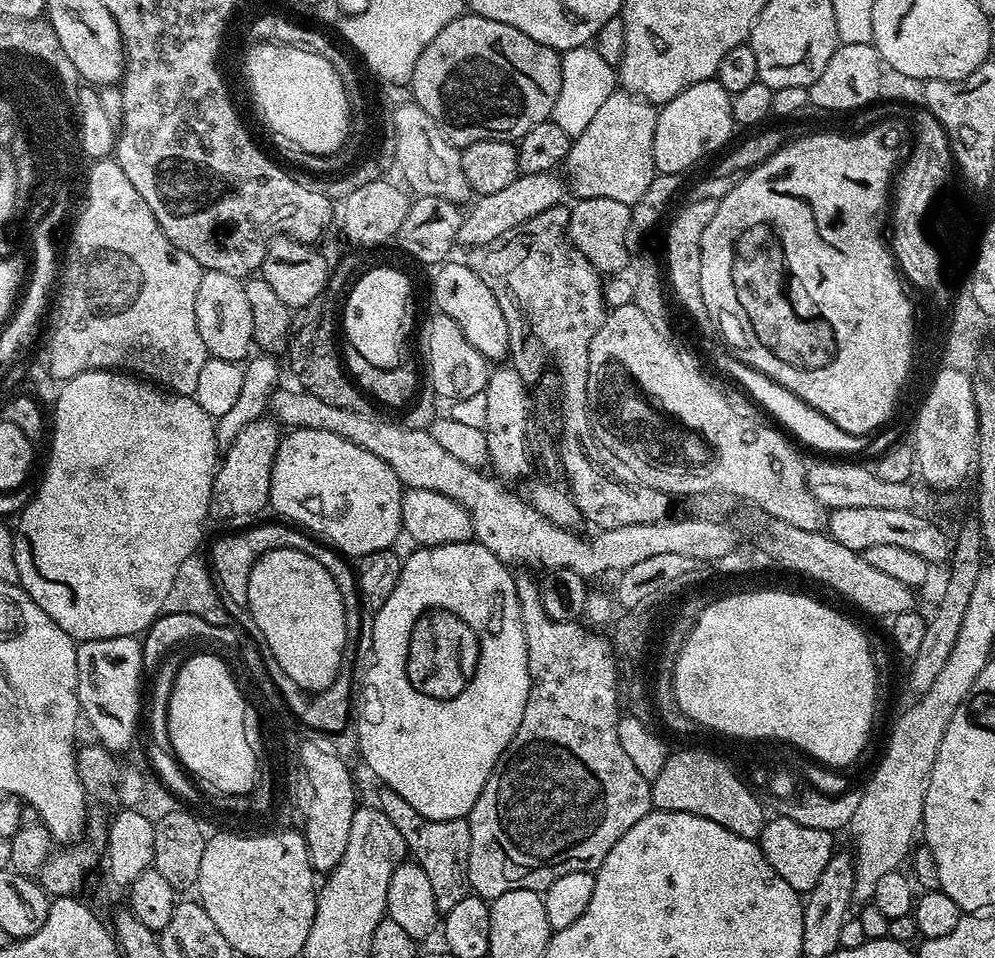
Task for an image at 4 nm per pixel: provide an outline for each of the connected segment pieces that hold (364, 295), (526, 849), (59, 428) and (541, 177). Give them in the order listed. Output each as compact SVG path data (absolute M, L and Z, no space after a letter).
M372 268L359 276L360 273L347 289L349 292L348 301L344 304L343 339L373 366L397 368L402 362L400 343L404 340L404 319L408 316L412 284L408 281L407 274L396 268Z
M522 574L516 576L516 593L520 603L520 617L524 623L524 637L526 638L526 650L528 651L528 673L532 679L530 694L526 702L526 710L522 714L522 722L506 750L500 755L500 760L494 766L482 794L474 802L472 811L468 813L466 819L470 826L470 862L468 863L468 886L475 895L484 897L491 902L498 899L502 894L510 890L534 890L543 893L562 874L574 874L575 872L595 873L596 869L602 866L606 854L614 850L618 838L634 826L647 812L653 811L652 806L652 786L651 783L642 776L641 771L630 762L629 755L622 750L622 745L618 738L618 724L622 715L622 705L620 703L620 689L618 679L616 680L616 668L618 661L615 652L612 651L612 642L607 635L599 636L599 631L585 626L580 622L571 620L552 620L544 612L544 607L540 601L540 586L534 579Z
M90 370L63 381L54 405L56 417L50 420L52 453L44 468L40 485L31 493L29 502L15 517L12 541L14 542L14 563L18 565L19 585L25 594L41 608L60 629L73 640L97 640L98 638L139 637L144 634L164 612L166 593L170 590L178 566L186 562L199 548L204 536L204 520L209 519L208 503L212 493L212 479L218 467L218 443L213 417L198 406L190 396L178 396L175 392L161 390L144 378L137 378L123 370Z
M543 172L533 176L521 174L514 182L510 182L510 186L506 186L506 190L498 190L495 194L481 196L471 205L472 209L467 209L460 227L459 243L468 248L477 248L479 244L494 242L494 238L506 234L506 230L514 230L522 226L522 222L534 218L534 214L542 214L542 210L561 203L565 199L564 194L566 196L565 181L561 177L559 180L552 172Z

